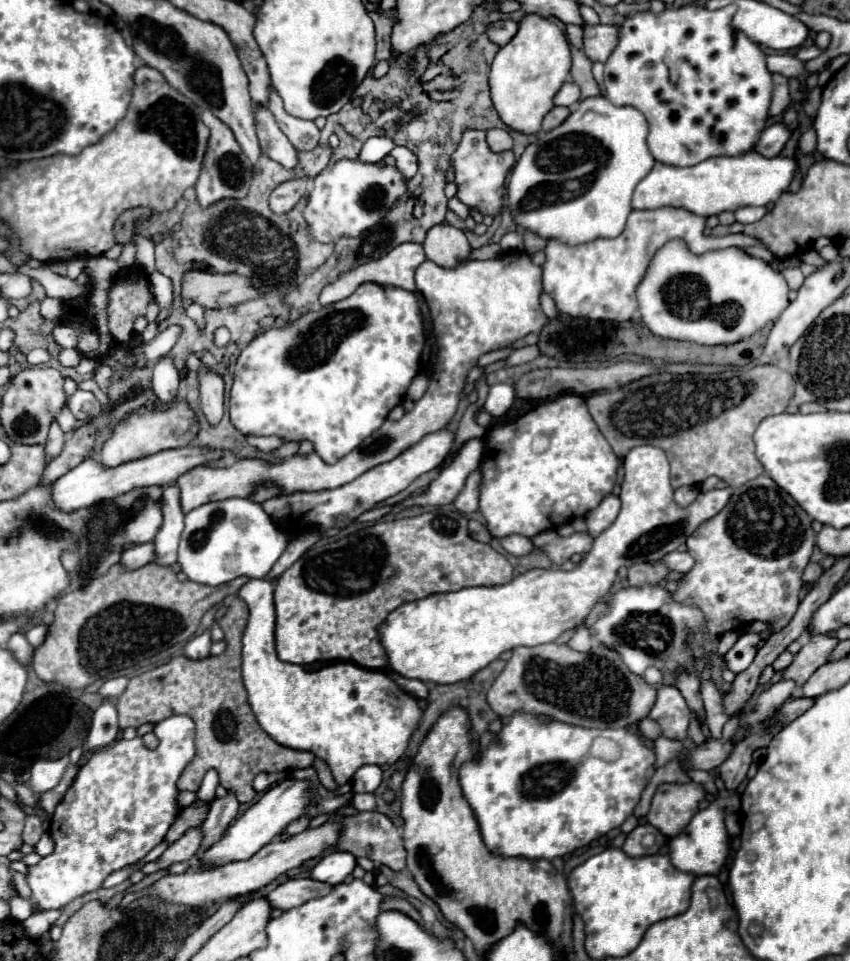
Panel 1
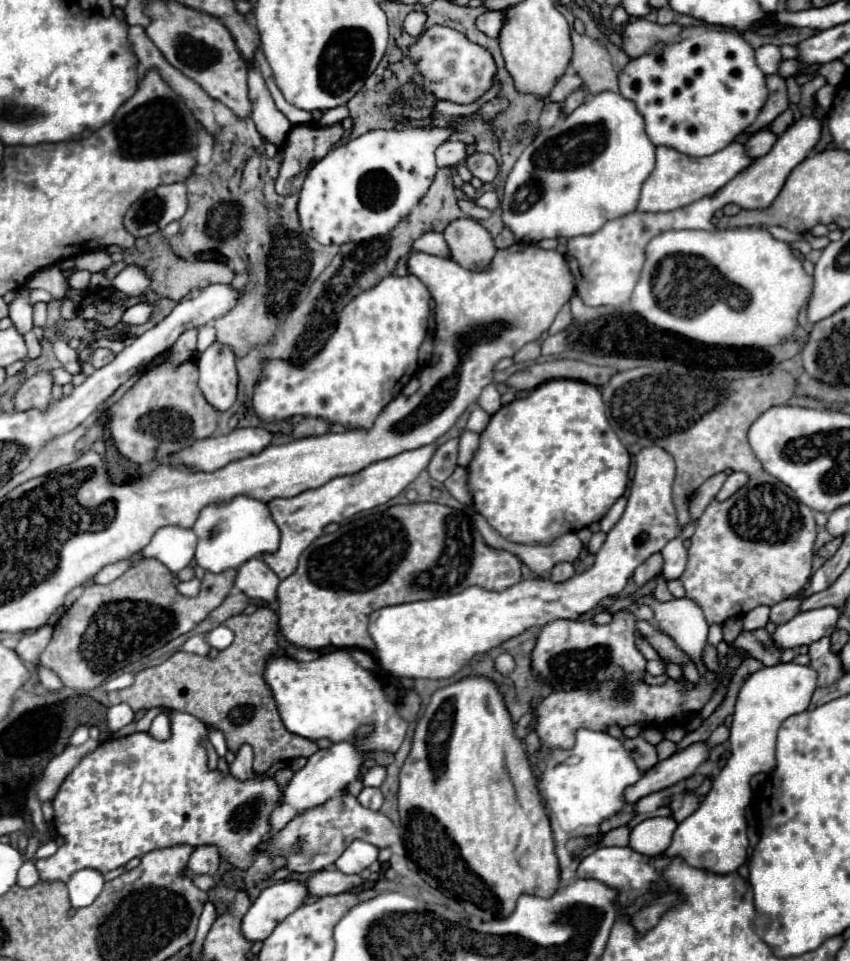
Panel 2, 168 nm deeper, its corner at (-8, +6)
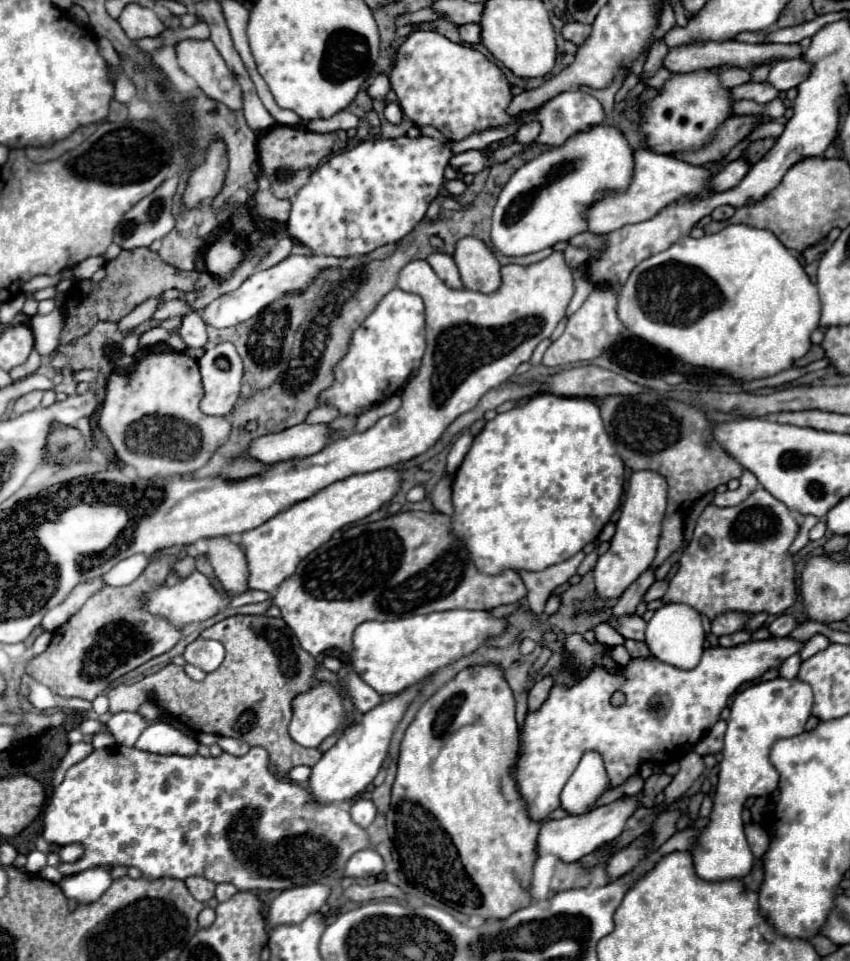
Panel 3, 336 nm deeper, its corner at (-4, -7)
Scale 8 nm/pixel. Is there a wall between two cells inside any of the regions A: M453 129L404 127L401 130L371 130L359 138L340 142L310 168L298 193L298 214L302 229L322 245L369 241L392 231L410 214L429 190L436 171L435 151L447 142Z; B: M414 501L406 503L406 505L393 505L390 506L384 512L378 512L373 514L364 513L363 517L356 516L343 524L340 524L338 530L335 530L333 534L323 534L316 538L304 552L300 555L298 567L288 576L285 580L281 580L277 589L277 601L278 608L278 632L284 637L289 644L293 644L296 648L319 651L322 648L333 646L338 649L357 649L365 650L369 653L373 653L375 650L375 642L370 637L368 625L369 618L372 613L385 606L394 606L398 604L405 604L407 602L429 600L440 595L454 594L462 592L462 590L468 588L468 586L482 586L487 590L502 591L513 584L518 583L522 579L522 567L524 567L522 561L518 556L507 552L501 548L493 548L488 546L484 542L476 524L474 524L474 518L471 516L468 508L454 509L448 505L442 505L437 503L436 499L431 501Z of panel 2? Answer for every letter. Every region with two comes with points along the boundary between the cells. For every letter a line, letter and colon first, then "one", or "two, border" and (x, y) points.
A: one
B: one

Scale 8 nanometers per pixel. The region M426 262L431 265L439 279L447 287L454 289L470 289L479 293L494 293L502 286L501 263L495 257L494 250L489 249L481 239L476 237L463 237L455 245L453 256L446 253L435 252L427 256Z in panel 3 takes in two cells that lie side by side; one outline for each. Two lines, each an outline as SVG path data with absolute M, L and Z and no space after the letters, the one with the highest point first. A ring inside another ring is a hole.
M463 237L453 253L464 288L479 293L494 293L502 286L501 263L481 239Z
M435 252L427 256L426 262L431 265L432 270L436 272L439 279L444 281L447 287L454 289L464 288L464 282L462 282L458 266L456 262L454 262L453 256L446 255L446 253Z

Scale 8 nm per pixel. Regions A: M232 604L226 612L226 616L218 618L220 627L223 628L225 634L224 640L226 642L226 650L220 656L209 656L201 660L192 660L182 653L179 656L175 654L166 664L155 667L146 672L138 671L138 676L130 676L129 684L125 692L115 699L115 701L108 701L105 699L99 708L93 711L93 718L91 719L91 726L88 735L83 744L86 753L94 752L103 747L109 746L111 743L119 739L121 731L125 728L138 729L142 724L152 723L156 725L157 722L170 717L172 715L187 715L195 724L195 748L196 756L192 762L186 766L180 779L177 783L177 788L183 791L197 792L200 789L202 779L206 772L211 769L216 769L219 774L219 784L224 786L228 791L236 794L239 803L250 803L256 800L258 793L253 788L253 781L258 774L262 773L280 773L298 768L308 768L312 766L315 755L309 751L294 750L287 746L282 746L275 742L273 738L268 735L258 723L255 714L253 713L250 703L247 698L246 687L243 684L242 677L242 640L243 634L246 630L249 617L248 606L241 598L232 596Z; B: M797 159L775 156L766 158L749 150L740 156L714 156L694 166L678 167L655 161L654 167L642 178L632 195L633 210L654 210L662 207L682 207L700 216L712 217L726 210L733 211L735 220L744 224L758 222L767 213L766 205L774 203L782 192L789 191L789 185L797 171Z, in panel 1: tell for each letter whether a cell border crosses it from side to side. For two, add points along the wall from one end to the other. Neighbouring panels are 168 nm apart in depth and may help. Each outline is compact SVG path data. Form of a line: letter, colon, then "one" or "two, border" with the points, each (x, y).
A: two, border (114, 702), (118, 725), (121, 730)
B: two, border (765, 207), (763, 205), (741, 205), (733, 211)

